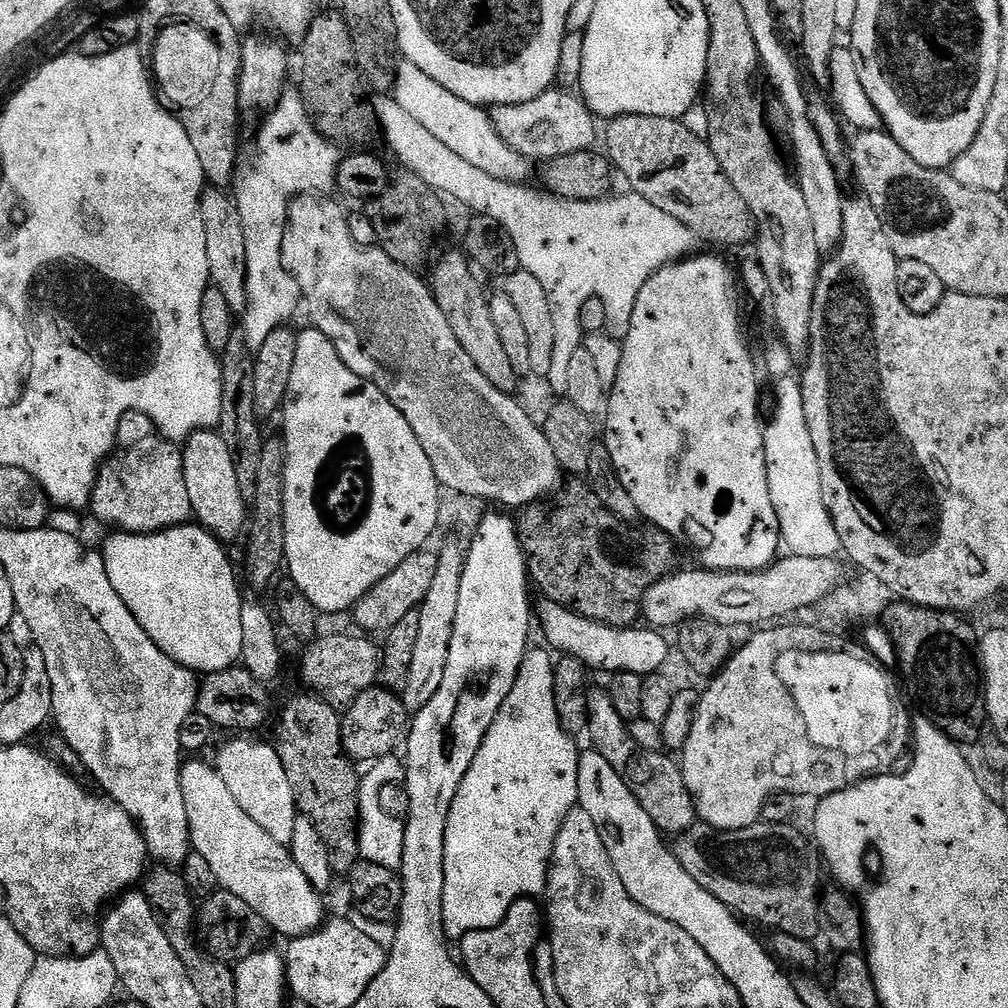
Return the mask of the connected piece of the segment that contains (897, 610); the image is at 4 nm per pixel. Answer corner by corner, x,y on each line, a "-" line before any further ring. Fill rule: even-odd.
893,602
883,614
882,627
894,642
896,664
915,707
917,704
929,722
938,726
938,730
945,732
951,740
969,746
981,739
980,731
986,728
986,709
978,659
978,632
964,620
967,619
955,612

